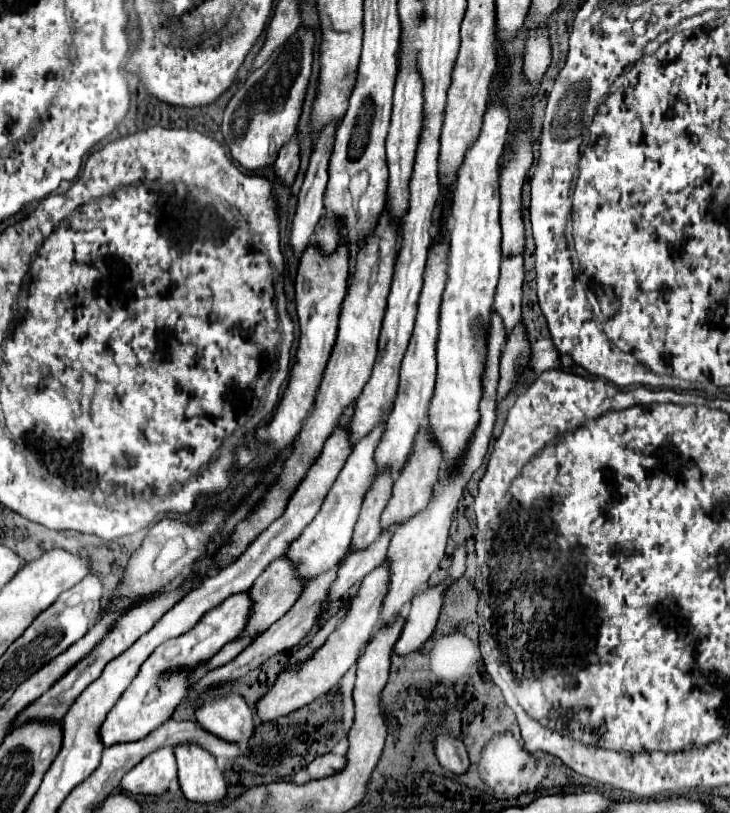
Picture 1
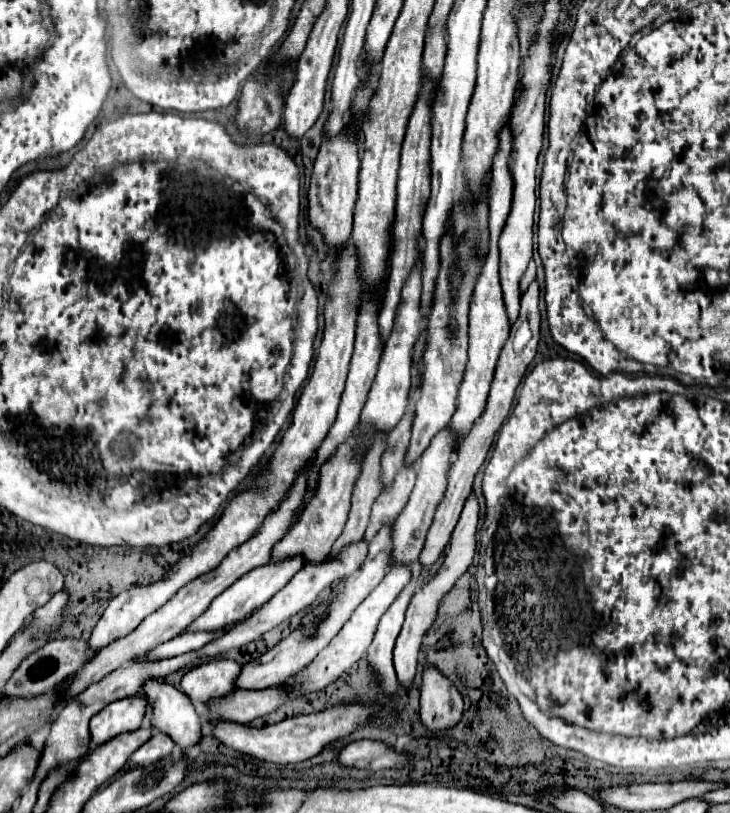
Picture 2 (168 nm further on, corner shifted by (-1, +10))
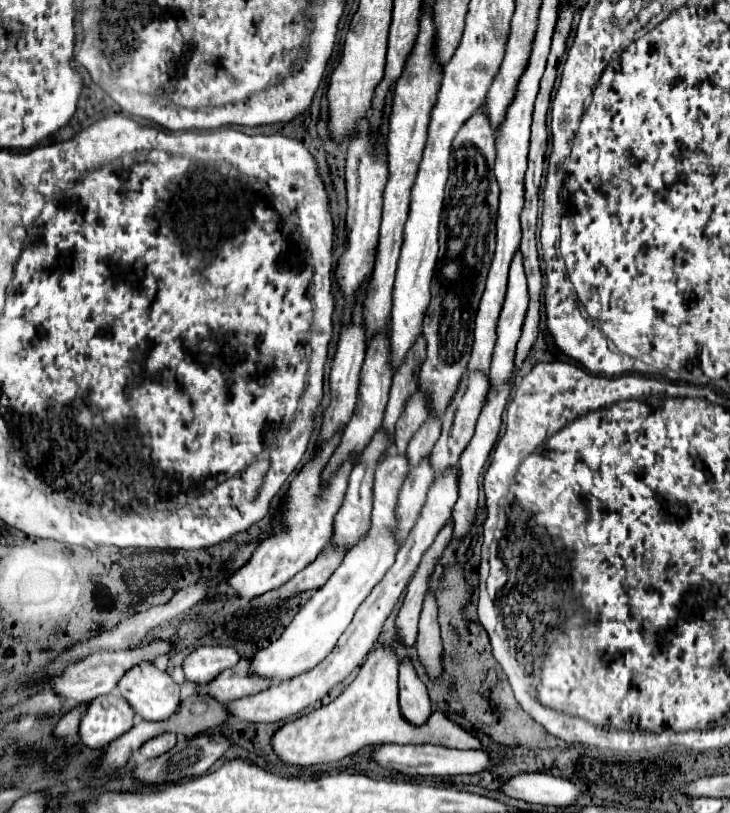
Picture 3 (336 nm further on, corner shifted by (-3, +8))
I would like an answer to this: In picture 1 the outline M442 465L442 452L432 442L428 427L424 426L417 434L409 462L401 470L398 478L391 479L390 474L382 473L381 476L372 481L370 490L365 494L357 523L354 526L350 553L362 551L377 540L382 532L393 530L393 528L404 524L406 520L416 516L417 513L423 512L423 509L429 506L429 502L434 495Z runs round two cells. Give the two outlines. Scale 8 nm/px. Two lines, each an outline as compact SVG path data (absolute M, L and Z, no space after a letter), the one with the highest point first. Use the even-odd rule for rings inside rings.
M424 426L419 430L414 444L414 450L409 462L401 470L397 479L394 479L391 498L380 516L382 532L393 530L393 528L404 524L406 520L413 518L417 513L429 506L429 502L434 495L434 489L438 483L439 470L443 465L443 455L439 448L432 442L429 429Z
M382 473L372 481L354 526L350 553L360 552L369 547L382 534L380 516L391 498L393 483L394 479L391 479L388 473Z

